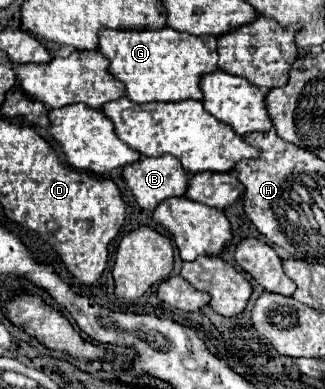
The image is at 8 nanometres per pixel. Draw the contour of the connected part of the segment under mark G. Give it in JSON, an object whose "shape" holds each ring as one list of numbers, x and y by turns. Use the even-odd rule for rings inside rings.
{"shape":[[170,26,160,30,110,30,102,28,98,32,98,52,102,52,110,60,110,76,124,82,126,98,132,102,178,102,178,100,202,100,202,92,198,88,198,80,202,74,218,70,218,52,216,52,216,36,194,36,186,32,176,32]]}

